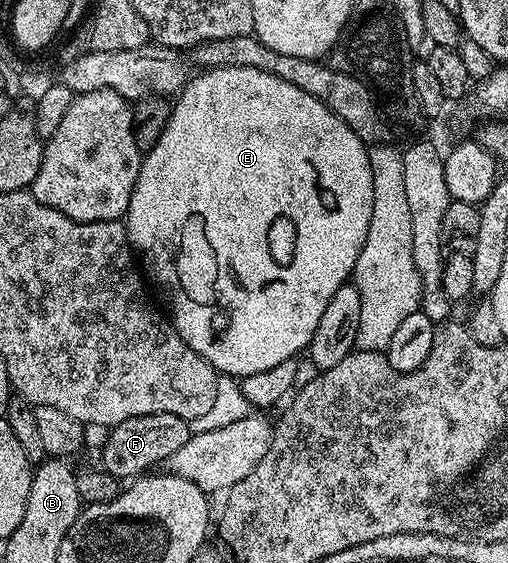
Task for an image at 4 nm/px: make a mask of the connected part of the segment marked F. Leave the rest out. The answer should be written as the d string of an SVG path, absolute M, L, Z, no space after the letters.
M149 413L141 417L129 417L106 432L107 440L101 443L103 449L102 470L120 481L131 481L150 472L154 463L162 464L185 441L191 439L193 432L188 420L173 413Z

